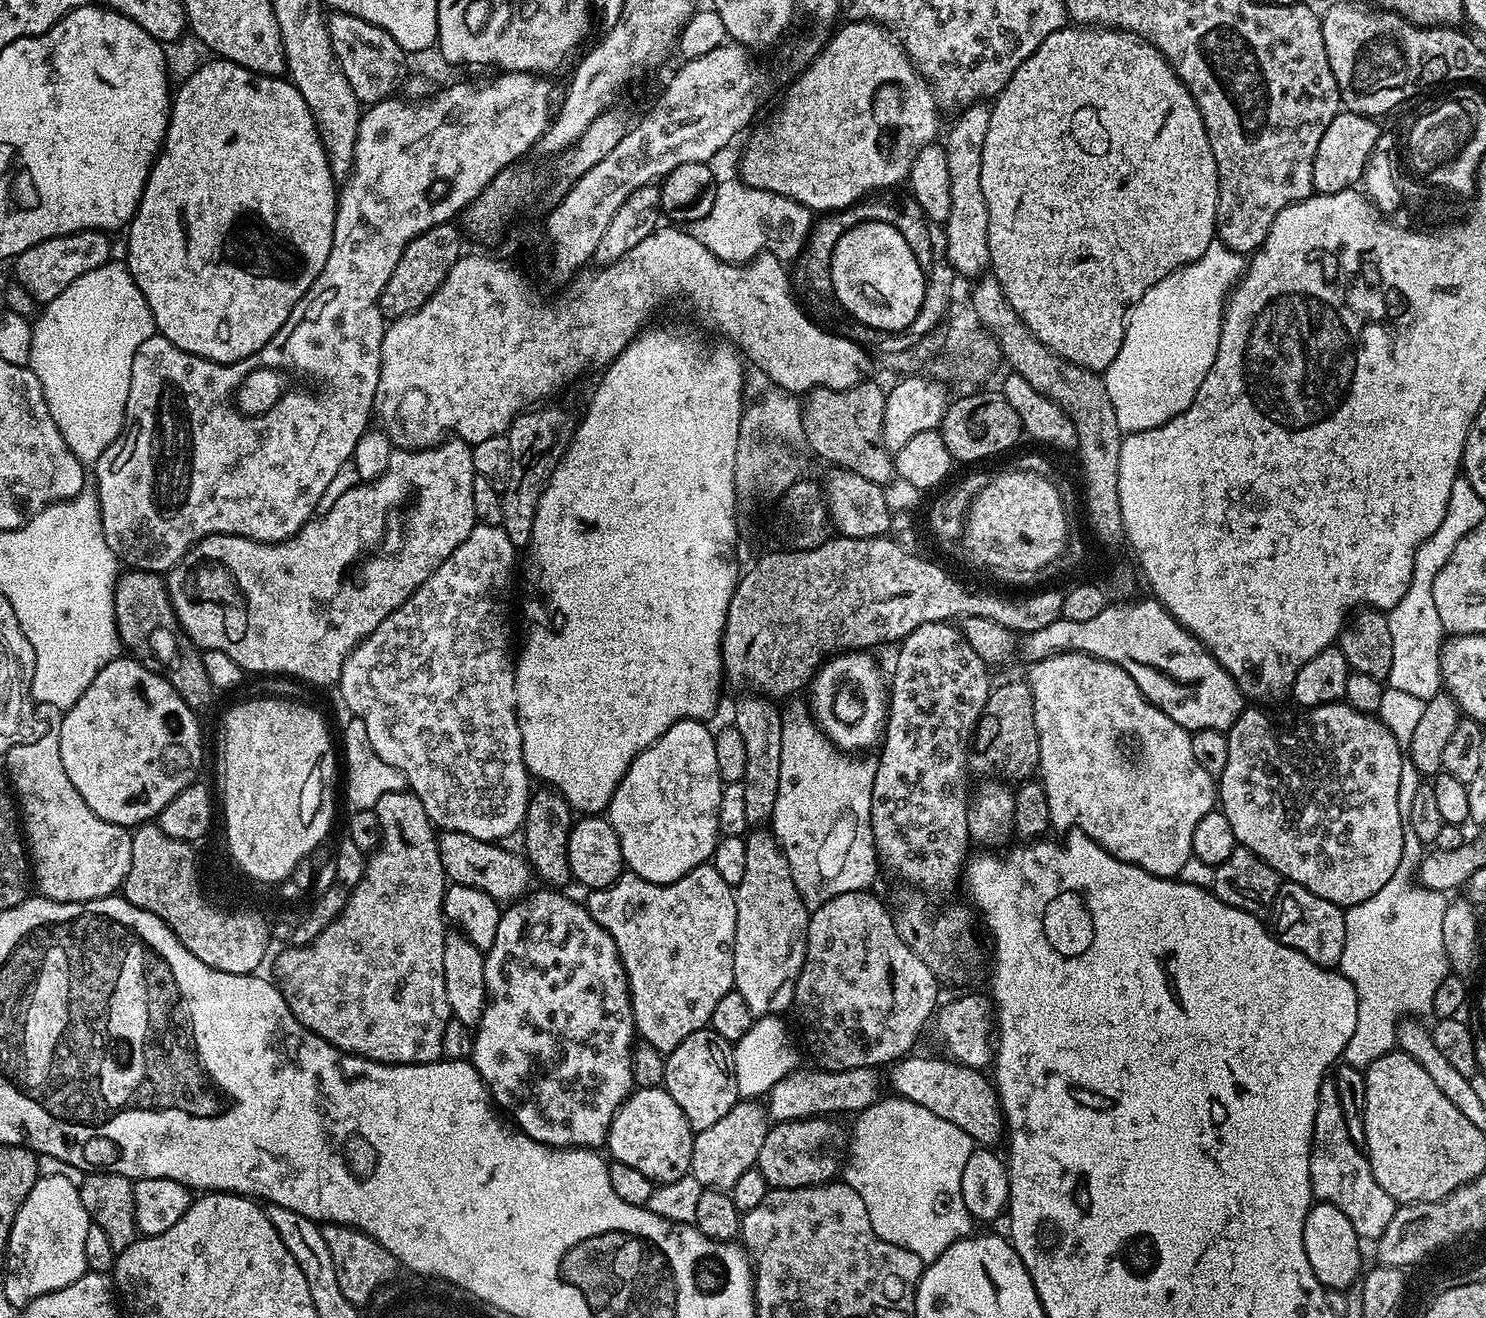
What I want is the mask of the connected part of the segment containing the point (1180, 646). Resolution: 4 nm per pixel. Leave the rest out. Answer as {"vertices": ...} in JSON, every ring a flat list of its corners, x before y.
{"vertices":[[1132,600,1129,604,1109,603,1095,618,1089,618,1087,622,1070,622,1063,618,1045,626,1042,630,1025,635,1019,641,1019,655,1024,655,1028,662,1045,660,1056,656,1060,652,1081,652,1087,656,1093,656,1099,660,1105,660,1111,664,1122,666,1130,678,1142,690,1142,694,1158,710,1162,710,1178,726,1187,728,1189,732,1198,730,1218,730,1227,733,1230,726,1239,718,1246,707,1246,697,1238,690,1234,678,1224,667,1210,654,1210,650,1198,638,1194,638,1174,617,1160,605,1159,600]]}

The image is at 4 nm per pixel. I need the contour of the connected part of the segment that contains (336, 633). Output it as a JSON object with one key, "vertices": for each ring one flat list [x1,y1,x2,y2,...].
{"vertices":[[445,438,439,444,433,444,431,448,393,450,389,465,380,477,361,482,356,487,346,490,346,494,342,494,342,498,338,498,338,502,319,517,321,520,319,518,309,520,300,533,288,540,282,540,279,544,267,544,245,536,208,536,205,540,199,540,187,557,186,563,173,568,166,580,178,622,197,648,226,654,245,673,285,672,286,675,297,676,308,684,335,685,339,681,345,658,356,649,357,644,365,636,369,636,392,613,390,609,384,608,384,604,392,600,401,600,405,604,416,593,418,586,422,586,422,582,426,582,426,578,430,578,430,574,434,574,434,570,438,570,438,566,442,566,446,558,450,558,453,550,468,537,470,530,476,527,478,523,474,514,476,476,472,461,472,445,459,438]]}

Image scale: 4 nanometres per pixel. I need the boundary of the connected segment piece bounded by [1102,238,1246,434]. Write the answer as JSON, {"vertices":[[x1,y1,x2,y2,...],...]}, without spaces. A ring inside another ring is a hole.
{"vertices":[[1218,238,1214,239,1210,242,1210,246,1206,246,1206,254,1202,254,1202,258,1198,258,1194,262,1190,262,1170,274,1166,274,1166,278,1162,278,1162,282,1150,286,1150,290,1146,290,1146,294,1142,294,1140,301,1127,309,1122,346,1118,350,1118,354,1114,354,1114,362,1110,362,1110,366,1105,368,1102,373,1106,382,1106,390,1110,394,1110,402,1114,406,1114,415,1118,418,1118,426,1121,433,1127,434,1129,432,1141,432,1142,430,1157,428,1166,422,1170,422,1170,418,1182,414,1192,405,1198,390,1202,386,1202,382,1206,378,1206,374,1210,370,1210,366,1214,366,1216,361,1218,342,1220,341,1222,322,1224,321,1224,306,1228,303,1228,297,1232,289,1240,283,1240,277,1244,275,1245,267,1245,253,1230,250]]}

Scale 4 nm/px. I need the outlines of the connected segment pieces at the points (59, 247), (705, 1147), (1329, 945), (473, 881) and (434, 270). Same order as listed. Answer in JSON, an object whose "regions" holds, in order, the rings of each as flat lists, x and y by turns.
{"regions":[[[71,232,68,236,55,236,41,244,35,244,21,256,15,257,16,276,20,284,39,302,47,302,58,298,74,278,82,278,90,270,94,270,109,263,113,259,112,244,109,233,97,232]],[[741,1099,730,1110,730,1114,722,1114,718,1122,693,1135,691,1179,696,1179,704,1188,731,1190,734,1182,738,1182,738,1177,755,1165,758,1150,762,1150,769,1127,770,1120,766,1112,758,1105]],[[1284,882,1270,905,1271,911,1271,927,1281,944,1290,946,1294,951,1310,958,1310,962,1324,968,1335,969,1339,965,1342,946,1346,940,1345,909,1339,908,1334,902,1326,902,1326,898,1318,898,1318,894,1310,894,1306,886]],[[441,831,438,839,444,875,451,883,482,890,498,902,512,902,525,895,524,887,534,873,523,855,515,856,499,843,470,838,468,834]],[[452,222,440,224,408,243,394,274,390,274,390,282,386,282,380,295,380,310,385,317,399,318,417,312,443,286,445,278,462,255,460,232,456,226]]]}

